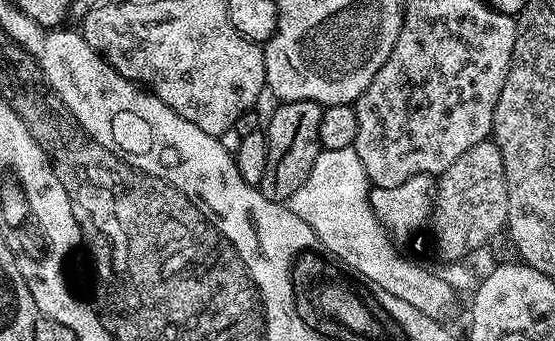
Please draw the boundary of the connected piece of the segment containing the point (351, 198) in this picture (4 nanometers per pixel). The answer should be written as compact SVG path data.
M347 147L338 150L322 148L313 158L311 175L303 179L303 187L295 191L287 204L303 223L307 223L307 227L311 227L311 231L315 231L319 242L334 253L345 269L354 269L361 276L358 278L368 284L383 287L383 291L395 295L395 299L411 303L411 307L423 311L427 319L448 322L457 307L458 290L450 287L440 275L433 274L432 277L421 266L401 257L394 238L375 215L369 202L370 192L369 176L356 151Z

